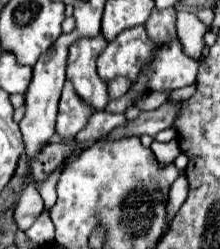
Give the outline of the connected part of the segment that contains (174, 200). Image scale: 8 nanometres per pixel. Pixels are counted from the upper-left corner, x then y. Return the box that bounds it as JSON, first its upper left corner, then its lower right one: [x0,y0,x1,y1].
[163,175,187,233]

